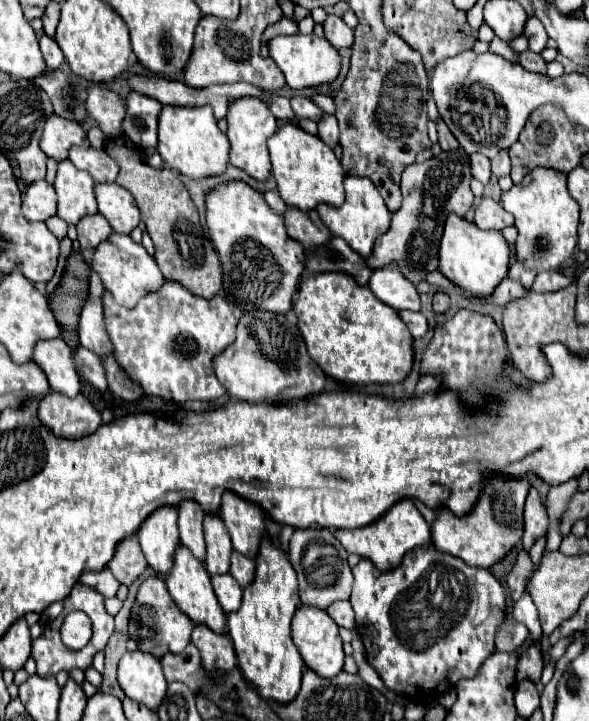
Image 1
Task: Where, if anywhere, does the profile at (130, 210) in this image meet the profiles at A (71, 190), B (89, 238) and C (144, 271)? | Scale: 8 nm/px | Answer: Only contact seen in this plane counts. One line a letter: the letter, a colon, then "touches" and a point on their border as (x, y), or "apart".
A: touches (95, 197)
B: touches (106, 220)
C: touches (121, 232)

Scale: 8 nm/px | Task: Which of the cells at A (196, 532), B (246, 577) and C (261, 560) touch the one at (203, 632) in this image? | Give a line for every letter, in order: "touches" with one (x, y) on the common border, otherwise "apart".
A: apart
B: apart
C: touches (233, 647)

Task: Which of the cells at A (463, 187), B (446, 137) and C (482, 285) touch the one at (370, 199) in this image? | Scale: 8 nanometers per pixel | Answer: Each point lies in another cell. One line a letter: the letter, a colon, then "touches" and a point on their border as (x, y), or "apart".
A: touches (379, 236)
B: apart
C: apart

